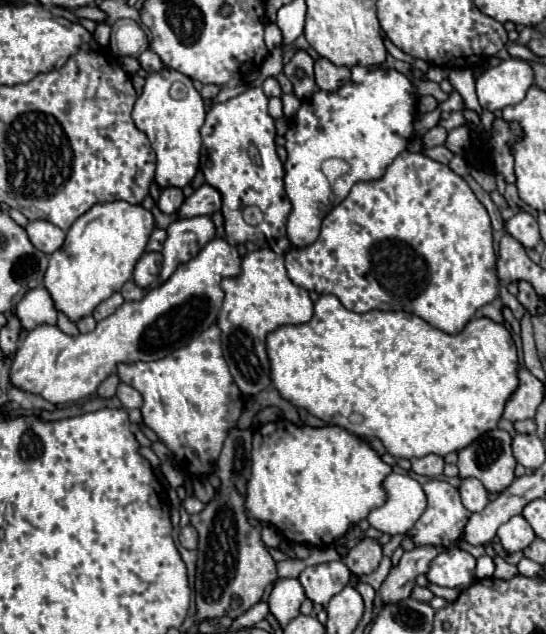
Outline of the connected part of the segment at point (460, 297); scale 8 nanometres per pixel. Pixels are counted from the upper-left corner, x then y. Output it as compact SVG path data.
M401 152L379 180L357 182L349 196L323 218L319 238L303 250L285 254L285 266L297 286L333 294L351 312L405 310L447 334L457 334L477 308L497 298L499 288L487 210L449 166L413 152Z

